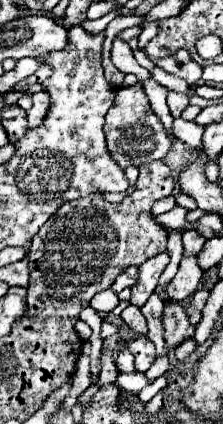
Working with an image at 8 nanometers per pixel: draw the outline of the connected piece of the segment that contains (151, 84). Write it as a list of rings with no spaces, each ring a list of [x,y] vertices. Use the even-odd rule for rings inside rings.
[[[146,80],[146,82],[142,82],[142,86],[144,86],[144,90],[146,90],[148,98],[150,98],[150,104],[152,104],[156,116],[162,120],[164,128],[168,130],[170,140],[174,142],[174,140],[176,140],[174,134],[172,134],[172,120],[174,120],[174,118],[172,118],[172,114],[170,114],[170,110],[168,110],[168,104],[166,104],[168,90],[166,90],[164,86],[160,86],[156,80]]]

